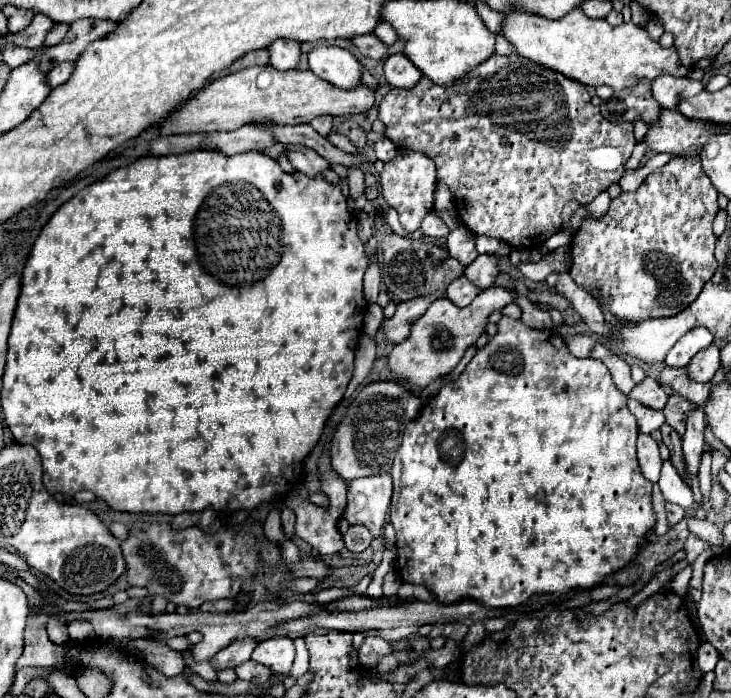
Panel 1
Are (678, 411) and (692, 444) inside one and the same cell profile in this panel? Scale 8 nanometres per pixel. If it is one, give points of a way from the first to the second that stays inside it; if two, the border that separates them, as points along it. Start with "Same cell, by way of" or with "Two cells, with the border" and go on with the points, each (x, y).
Two cells, with the border (681, 437), (683, 437), (683, 435), (685, 434), (686, 420), (688, 419), (688, 416), (699, 407)

